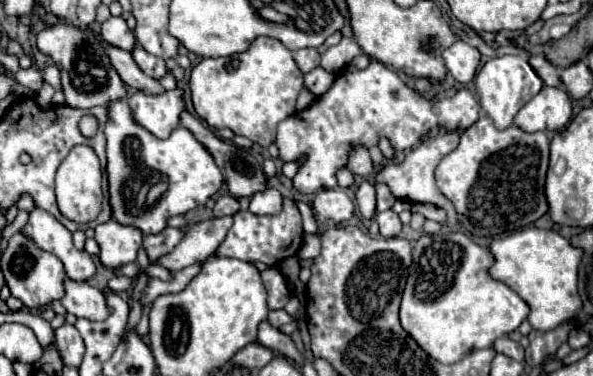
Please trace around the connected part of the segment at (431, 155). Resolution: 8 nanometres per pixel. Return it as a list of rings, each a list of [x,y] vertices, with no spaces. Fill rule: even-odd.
[[[446,131],[438,137],[428,137],[424,141],[420,141],[418,147],[412,149],[412,153],[406,153],[402,163],[384,163],[380,167],[380,171],[376,173],[376,181],[388,185],[388,189],[392,191],[392,195],[400,201],[412,201],[412,203],[430,203],[436,207],[442,207],[446,211],[446,227],[454,227],[456,225],[456,215],[454,215],[454,207],[452,203],[438,191],[438,185],[434,181],[434,169],[438,165],[438,161],[448,155],[450,151],[454,151],[458,147],[460,141],[460,133],[458,131]]]

